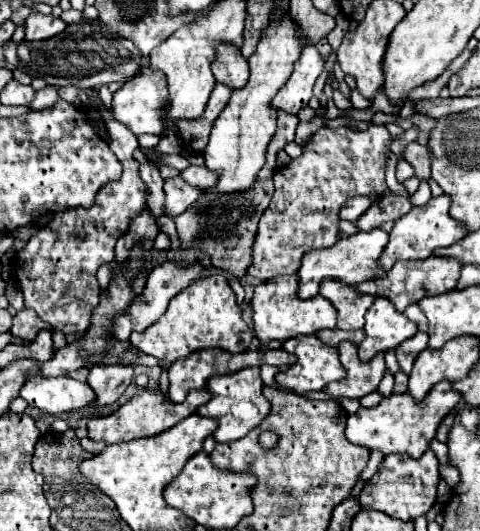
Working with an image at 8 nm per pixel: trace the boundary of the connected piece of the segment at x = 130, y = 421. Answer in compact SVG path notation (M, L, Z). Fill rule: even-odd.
M141 390L139 396L131 398L127 404L123 404L115 414L105 416L105 418L91 418L87 424L89 438L91 440L105 440L107 444L129 442L135 438L151 438L151 436L157 436L157 434L173 428L185 416L191 416L209 398L211 398L211 392L201 390L201 392L197 392L197 398L185 398L183 404L175 404L161 390Z

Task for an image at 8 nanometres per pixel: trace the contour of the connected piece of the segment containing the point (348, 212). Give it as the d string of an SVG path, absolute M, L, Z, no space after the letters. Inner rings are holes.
M351 198L351 200L347 200L343 204L339 216L341 216L341 220L355 222L355 218L359 218L369 206L371 206L371 200L369 198Z

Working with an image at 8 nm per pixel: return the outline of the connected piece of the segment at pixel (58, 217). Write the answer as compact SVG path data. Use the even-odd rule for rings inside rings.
M101 108L101 116L105 120L105 126L111 134L111 150L117 154L117 158L123 162L123 174L119 182L109 182L99 190L95 204L87 210L63 210L63 214L55 214L51 224L41 228L37 234L33 234L23 250L17 252L15 262L15 276L17 284L25 296L25 308L31 308L37 312L37 316L51 324L55 330L61 330L65 334L81 334L91 326L91 310L99 304L99 284L97 284L97 270L113 260L113 250L117 238L127 232L131 218L137 216L137 212L143 212L147 208L147 186L139 178L139 164L133 160L133 150L139 148L139 142L131 130L125 130L123 124L119 124L107 108Z

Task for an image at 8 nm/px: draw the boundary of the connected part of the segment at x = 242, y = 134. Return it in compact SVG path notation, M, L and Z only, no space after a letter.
M285 16L283 22L269 24L263 30L257 52L249 60L247 86L243 90L231 92L231 100L227 108L213 122L209 144L203 156L205 156L205 164L211 166L211 170L219 170L219 186L205 190L199 202L205 202L207 198L215 198L219 194L245 190L247 186L251 186L251 182L255 180L255 174L265 164L267 146L275 134L277 116L271 114L269 100L285 86L301 50L303 50L303 40L299 38L299 30L289 16Z

